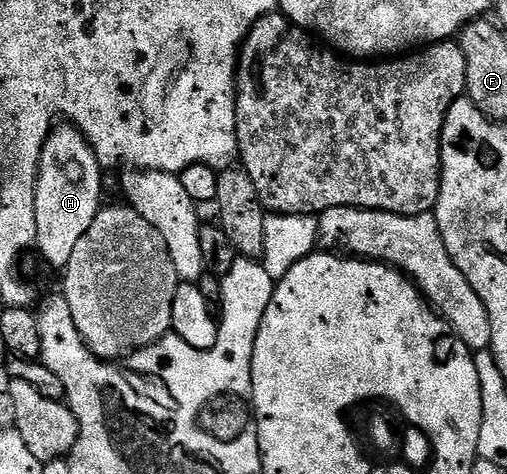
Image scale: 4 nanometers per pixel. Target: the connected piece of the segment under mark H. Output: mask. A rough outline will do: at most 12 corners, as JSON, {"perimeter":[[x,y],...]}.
{"perimeter":[[77,126],[48,134],[35,246],[65,268],[104,205],[104,167]]}

